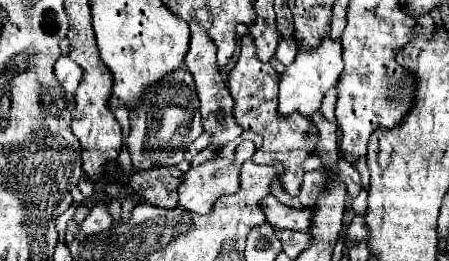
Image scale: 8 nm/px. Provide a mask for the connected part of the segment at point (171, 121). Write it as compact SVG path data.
M182 65L166 79L150 85L142 99L130 109L130 135L126 147L132 157L134 171L154 167L176 167L192 141L202 135L202 121L198 115L198 95L192 73Z

